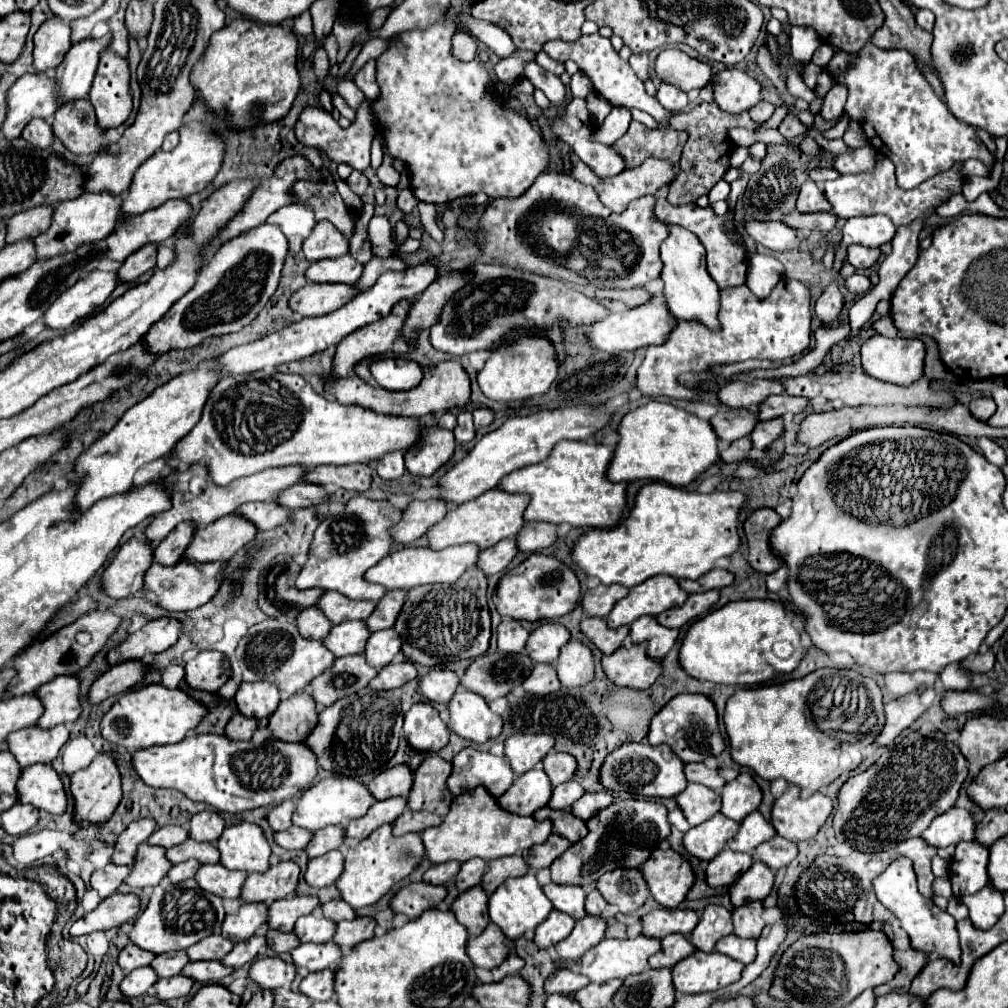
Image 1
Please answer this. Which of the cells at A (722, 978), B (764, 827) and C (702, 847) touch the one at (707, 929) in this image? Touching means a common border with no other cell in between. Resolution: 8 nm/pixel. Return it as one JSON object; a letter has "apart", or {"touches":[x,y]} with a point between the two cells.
{"A":{"touches":[704,951]},"B":"apart","C":"apart"}

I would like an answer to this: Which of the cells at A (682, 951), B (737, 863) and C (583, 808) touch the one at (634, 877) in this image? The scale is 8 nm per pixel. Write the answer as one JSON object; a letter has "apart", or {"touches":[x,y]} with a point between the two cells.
{"A":"apart","B":"apart","C":"apart"}

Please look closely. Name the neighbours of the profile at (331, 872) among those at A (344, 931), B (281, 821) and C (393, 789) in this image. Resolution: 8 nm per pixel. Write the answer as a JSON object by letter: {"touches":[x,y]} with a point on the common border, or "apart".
{"A":"apart","B":"apart","C":"apart"}

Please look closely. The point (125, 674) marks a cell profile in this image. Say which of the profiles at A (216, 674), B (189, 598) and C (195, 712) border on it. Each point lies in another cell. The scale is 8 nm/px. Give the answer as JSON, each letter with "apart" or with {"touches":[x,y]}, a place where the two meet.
{"A":"apart","B":"apart","C":{"touches":[127,692]}}

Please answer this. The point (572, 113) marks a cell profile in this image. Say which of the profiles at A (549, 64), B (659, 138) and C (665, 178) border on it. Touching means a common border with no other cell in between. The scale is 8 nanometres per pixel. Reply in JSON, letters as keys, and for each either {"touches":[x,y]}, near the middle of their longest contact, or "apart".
{"A":"apart","B":{"touches":[620,154]},"C":{"touches":[592,170]}}

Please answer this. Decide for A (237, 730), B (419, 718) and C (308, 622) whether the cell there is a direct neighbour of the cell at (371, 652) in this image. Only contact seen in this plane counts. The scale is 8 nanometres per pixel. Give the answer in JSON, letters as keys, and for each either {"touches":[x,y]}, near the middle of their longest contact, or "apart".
{"A":"apart","B":"apart","C":"apart"}

